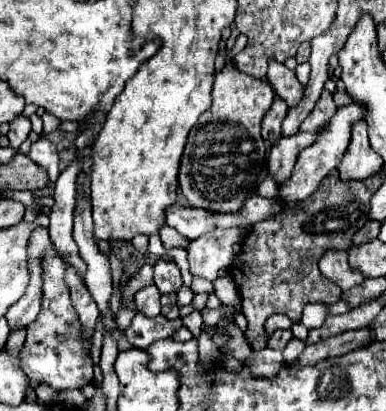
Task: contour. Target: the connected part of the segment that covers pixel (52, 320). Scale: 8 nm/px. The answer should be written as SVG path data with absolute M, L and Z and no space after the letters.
M49 249L43 255L43 299L41 313L27 327L27 339L19 353L21 369L35 383L47 383L49 387L63 389L81 389L93 381L93 361L91 361L91 341L81 339L79 315L71 305L69 287L65 285L65 263L63 259Z

